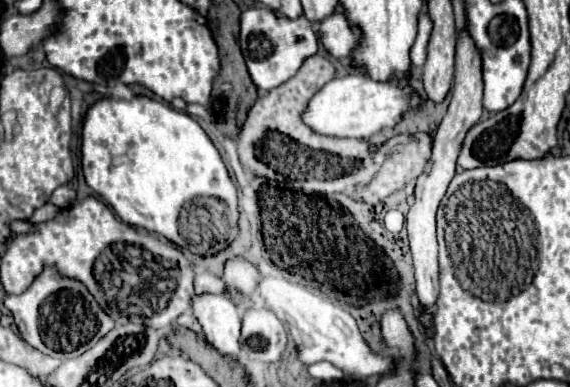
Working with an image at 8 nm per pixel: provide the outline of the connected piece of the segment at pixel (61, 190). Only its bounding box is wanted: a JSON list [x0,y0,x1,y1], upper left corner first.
[51,185,75,209]

